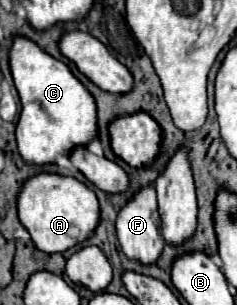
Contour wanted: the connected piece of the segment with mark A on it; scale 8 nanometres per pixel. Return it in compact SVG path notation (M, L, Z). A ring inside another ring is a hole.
M41 172L23 182L17 194L17 214L31 234L33 244L47 254L65 252L67 248L91 236L99 222L99 202L95 192L73 176Z

